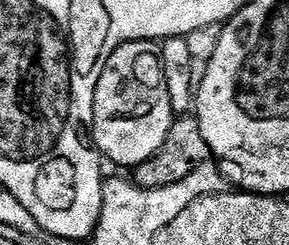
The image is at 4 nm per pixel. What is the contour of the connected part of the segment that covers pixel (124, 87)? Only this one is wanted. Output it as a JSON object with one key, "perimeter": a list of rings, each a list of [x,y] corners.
{"perimeter":[[[132,40],[114,50],[94,90],[90,135],[101,157],[134,170],[159,152],[173,119],[159,47],[150,40]]]}

